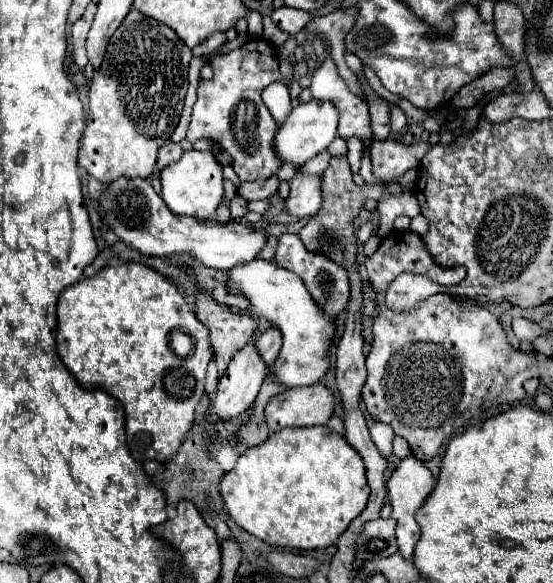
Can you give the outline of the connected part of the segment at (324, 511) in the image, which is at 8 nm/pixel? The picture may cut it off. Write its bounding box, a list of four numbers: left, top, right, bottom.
[220,426,370,550]

